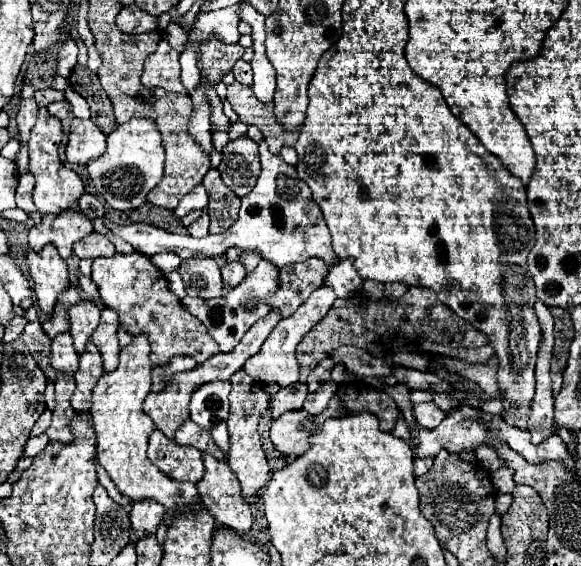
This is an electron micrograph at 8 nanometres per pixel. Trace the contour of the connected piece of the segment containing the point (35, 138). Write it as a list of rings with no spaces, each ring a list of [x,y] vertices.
[[[47,108],[39,110],[39,120],[31,132],[29,140],[29,172],[35,176],[35,192],[33,202],[39,214],[61,214],[63,210],[71,208],[81,194],[85,192],[81,178],[71,168],[65,168],[59,160],[59,144],[63,140],[63,124],[49,114]]]

